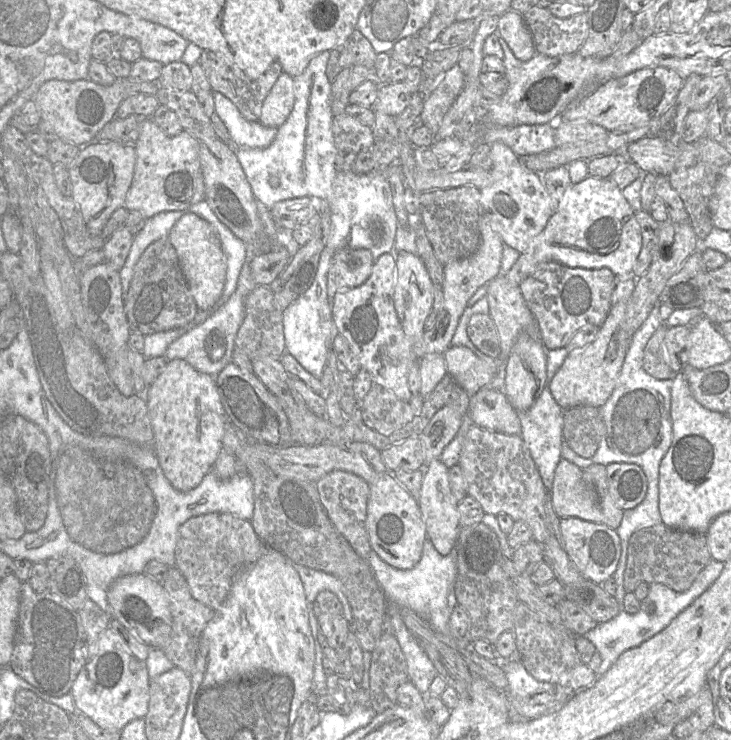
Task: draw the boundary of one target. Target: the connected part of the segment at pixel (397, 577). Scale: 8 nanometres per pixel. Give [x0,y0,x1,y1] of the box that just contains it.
[368,538,457,634]

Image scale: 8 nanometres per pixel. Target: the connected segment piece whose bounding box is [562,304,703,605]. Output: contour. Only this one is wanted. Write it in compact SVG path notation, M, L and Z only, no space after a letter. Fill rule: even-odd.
M660 305L652 308L641 327L632 336L617 384L609 399L599 407L601 422L601 441L595 455L583 458L576 454L564 441L562 457L570 463L585 469L593 464L607 466L611 463L632 463L639 465L648 480L648 491L644 500L635 508L623 510L621 524L616 529L621 542L621 556L613 579L616 584L615 599L622 605L627 593L624 587L624 571L626 568L628 544L631 535L642 528L662 523L659 511L659 467L661 460L672 442L671 421L671 389L672 380L659 380L643 369L644 349L661 326L672 328L689 325L693 319L703 317L700 308L685 310L675 309L669 318L662 322L659 317Z

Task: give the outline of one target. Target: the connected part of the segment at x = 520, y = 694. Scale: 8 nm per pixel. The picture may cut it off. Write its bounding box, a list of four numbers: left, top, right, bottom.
[494,657,554,700]

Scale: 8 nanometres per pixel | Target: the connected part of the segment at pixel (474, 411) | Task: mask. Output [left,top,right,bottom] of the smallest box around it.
[469,387,521,436]

